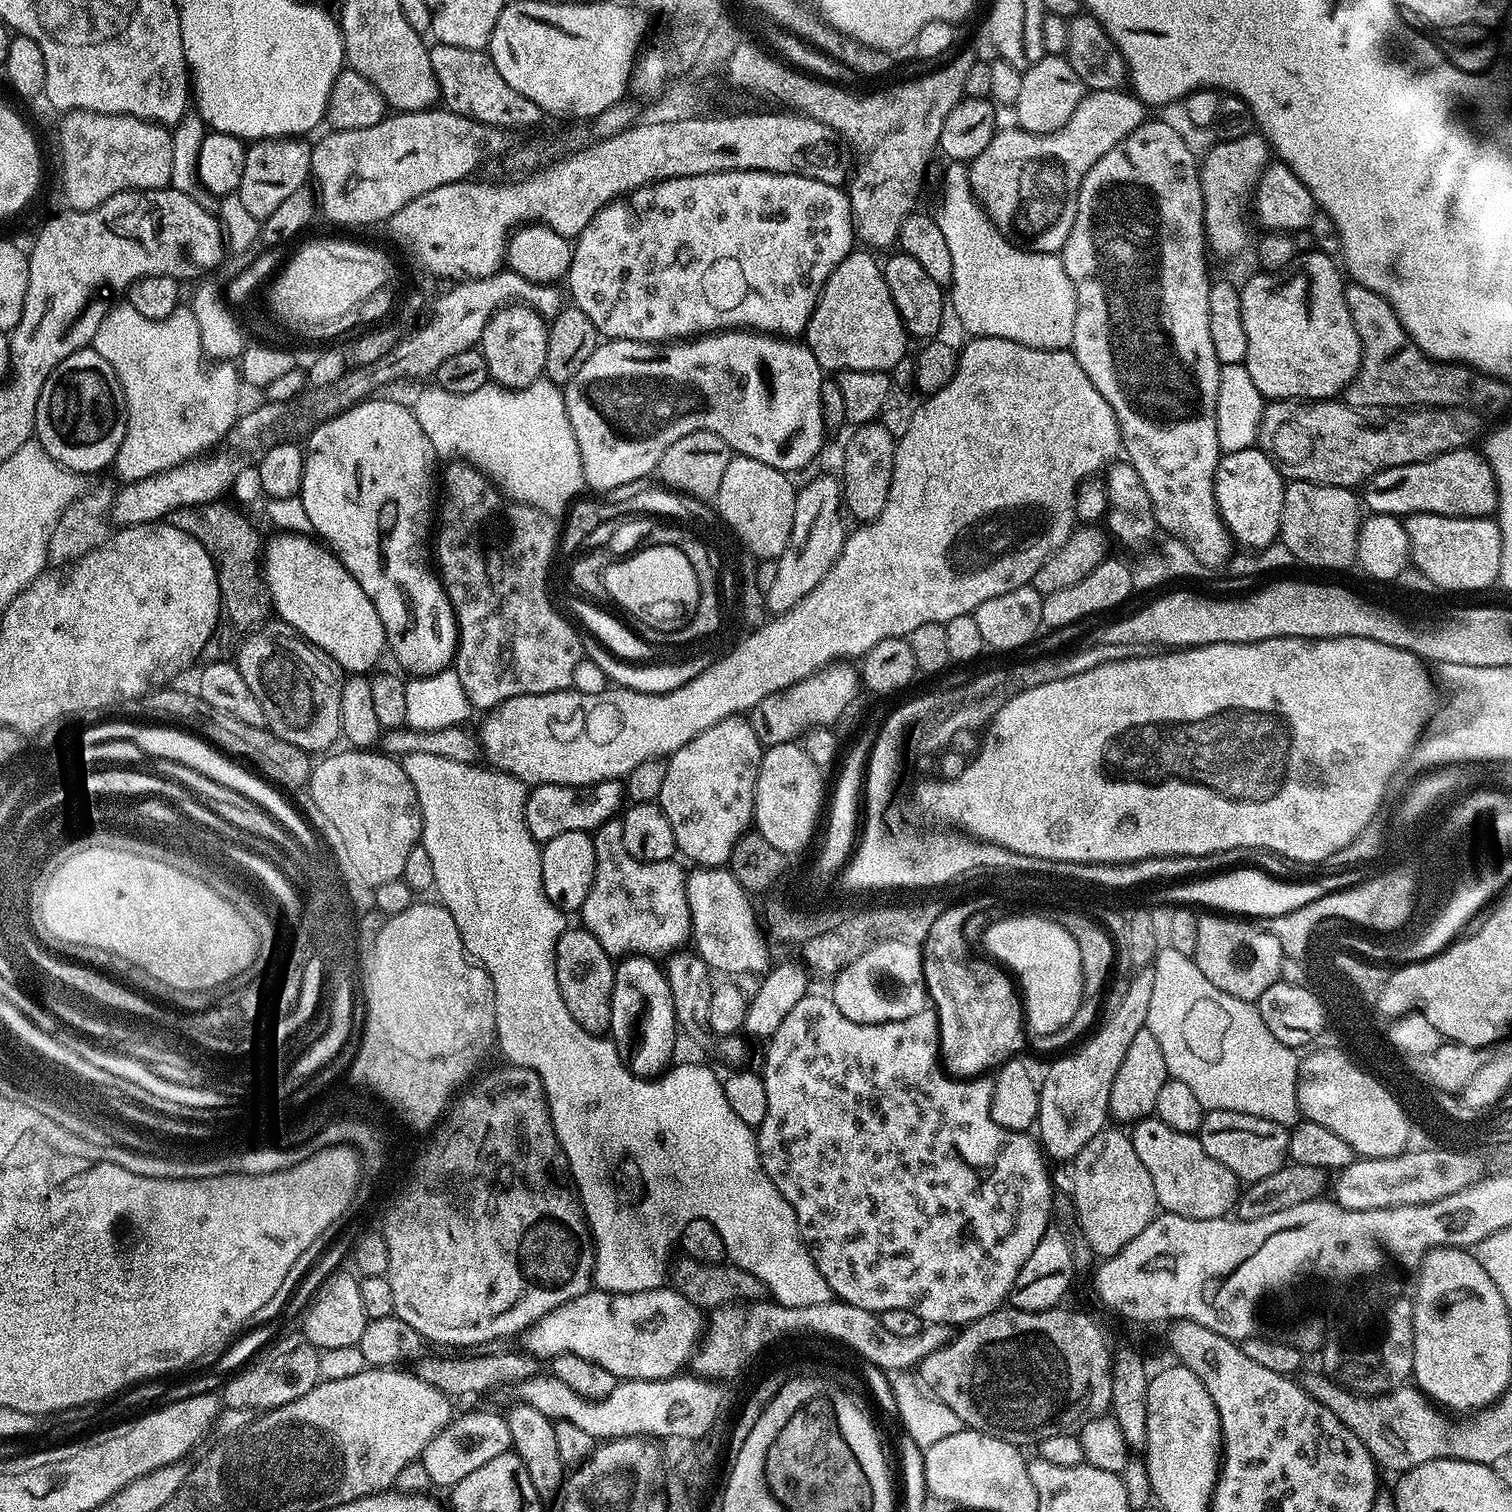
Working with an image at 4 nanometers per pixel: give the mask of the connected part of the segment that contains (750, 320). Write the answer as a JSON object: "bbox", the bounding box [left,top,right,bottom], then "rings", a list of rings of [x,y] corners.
{"bbox":[566,170,853,343],"rings":[[[762,170],[698,174],[658,180],[655,184],[629,192],[619,200],[612,200],[605,208],[598,210],[598,214],[594,214],[592,221],[575,237],[566,285],[568,284],[569,290],[572,291],[571,303],[583,310],[590,322],[594,322],[597,333],[605,339],[665,343],[694,338],[713,330],[755,330],[779,334],[785,338],[796,338],[807,329],[828,275],[853,250],[852,207],[848,201],[848,193],[843,187],[818,182],[805,176]]]}

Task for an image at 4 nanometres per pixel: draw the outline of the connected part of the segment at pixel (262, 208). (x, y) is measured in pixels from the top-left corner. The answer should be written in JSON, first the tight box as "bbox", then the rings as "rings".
{"bbox":[238,138,312,222],"rings":[[[304,138],[257,140],[246,148],[246,162],[242,170],[242,182],[238,193],[247,212],[263,222],[294,194],[305,187],[312,175],[312,144]]]}

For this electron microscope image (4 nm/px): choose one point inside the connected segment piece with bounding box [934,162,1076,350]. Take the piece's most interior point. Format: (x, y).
(998, 289)

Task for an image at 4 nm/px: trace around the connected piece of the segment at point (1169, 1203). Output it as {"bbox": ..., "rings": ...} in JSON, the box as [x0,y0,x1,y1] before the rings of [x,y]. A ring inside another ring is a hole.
{"bbox":[1130,1118,1238,1220],"rings":[[[1155,1118],[1135,1121],[1130,1135],[1134,1150],[1138,1150],[1138,1158],[1142,1158],[1142,1166],[1146,1166],[1154,1182],[1156,1203],[1163,1211],[1199,1220],[1227,1217],[1233,1211],[1238,1195],[1238,1177],[1222,1166],[1222,1162],[1206,1154],[1199,1135],[1170,1130],[1166,1122]]]}

